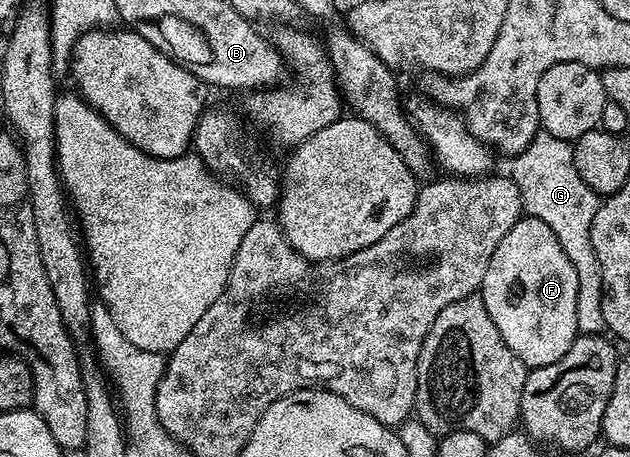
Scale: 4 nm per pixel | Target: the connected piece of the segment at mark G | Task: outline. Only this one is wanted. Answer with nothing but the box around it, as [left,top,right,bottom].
[512,131,606,334]

